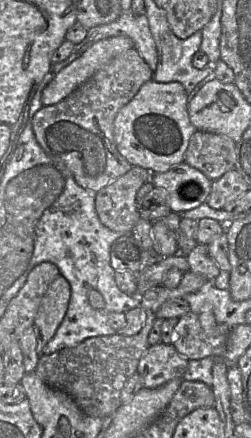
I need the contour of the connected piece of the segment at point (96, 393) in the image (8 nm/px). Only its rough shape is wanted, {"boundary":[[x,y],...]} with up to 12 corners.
{"boundary":[[184,272],[175,289],[139,295],[137,334],[91,337],[40,354],[35,372],[86,415],[113,416],[150,347],[158,308],[208,280]]}

